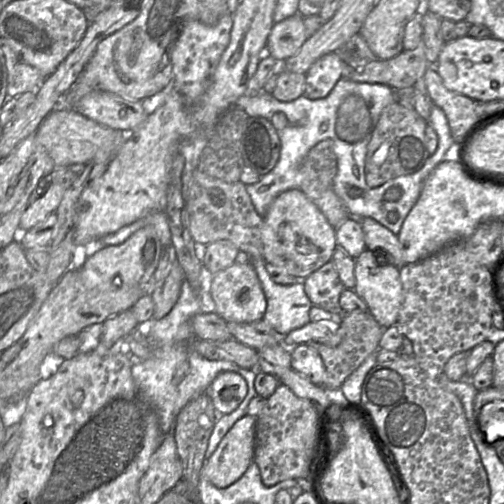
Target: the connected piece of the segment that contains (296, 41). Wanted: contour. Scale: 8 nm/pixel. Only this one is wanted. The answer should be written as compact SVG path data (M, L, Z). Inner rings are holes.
M296 13L274 23L268 36L265 53L283 62L297 53L307 39L303 17Z

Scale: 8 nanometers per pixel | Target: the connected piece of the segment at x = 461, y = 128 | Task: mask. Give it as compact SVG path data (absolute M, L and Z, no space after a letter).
M435 66L427 69L424 81L433 104L445 113L456 144L471 125L480 118L480 103L486 101L476 101L447 89Z

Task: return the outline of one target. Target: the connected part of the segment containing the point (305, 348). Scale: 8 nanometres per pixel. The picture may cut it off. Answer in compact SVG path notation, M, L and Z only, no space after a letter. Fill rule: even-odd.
M299 344L290 348L291 368L306 377L311 383L322 386L325 380L325 365L316 349L310 344Z

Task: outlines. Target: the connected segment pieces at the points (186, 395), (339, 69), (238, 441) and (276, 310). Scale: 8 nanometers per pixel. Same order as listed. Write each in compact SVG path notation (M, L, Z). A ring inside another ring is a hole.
M184 280L178 300L171 311L162 319L151 318L138 324L136 329L151 345L152 356L142 361L134 360L132 377L140 397L155 410L163 436L172 432L180 411L198 395L207 393L211 383L221 372L238 373L247 383L247 394L236 411L246 413L249 402L257 395L254 387L257 374L255 369L242 368L231 361L209 360L190 349L189 342L196 339L191 319L201 313L203 312L199 295Z
M331 52L315 61L305 75L304 95L311 100L324 98L345 75L345 62Z
M245 415L240 418L221 440L211 457L207 459L199 476L219 488L225 488L238 480L254 457L256 417Z
M241 251L235 262L252 263L267 301L262 320L277 333L285 336L310 322L309 312L312 303L304 291L303 281L292 285L277 284L267 272L264 260L253 259Z

